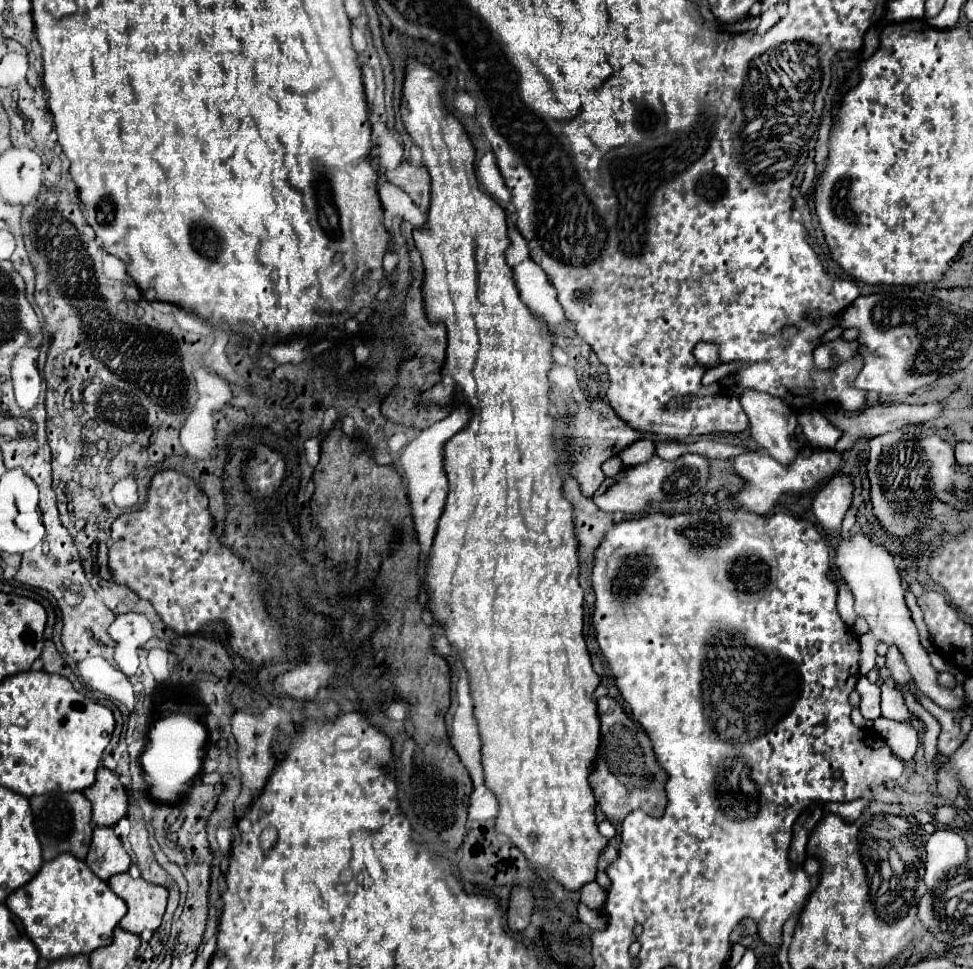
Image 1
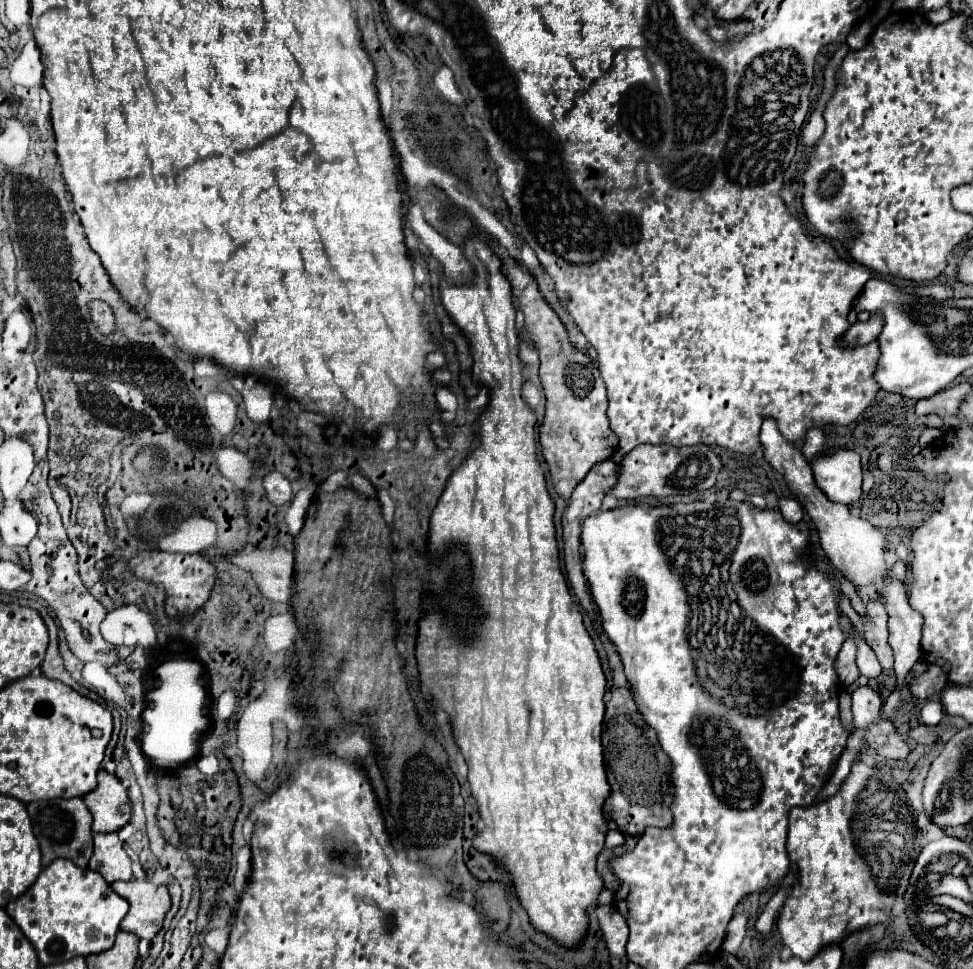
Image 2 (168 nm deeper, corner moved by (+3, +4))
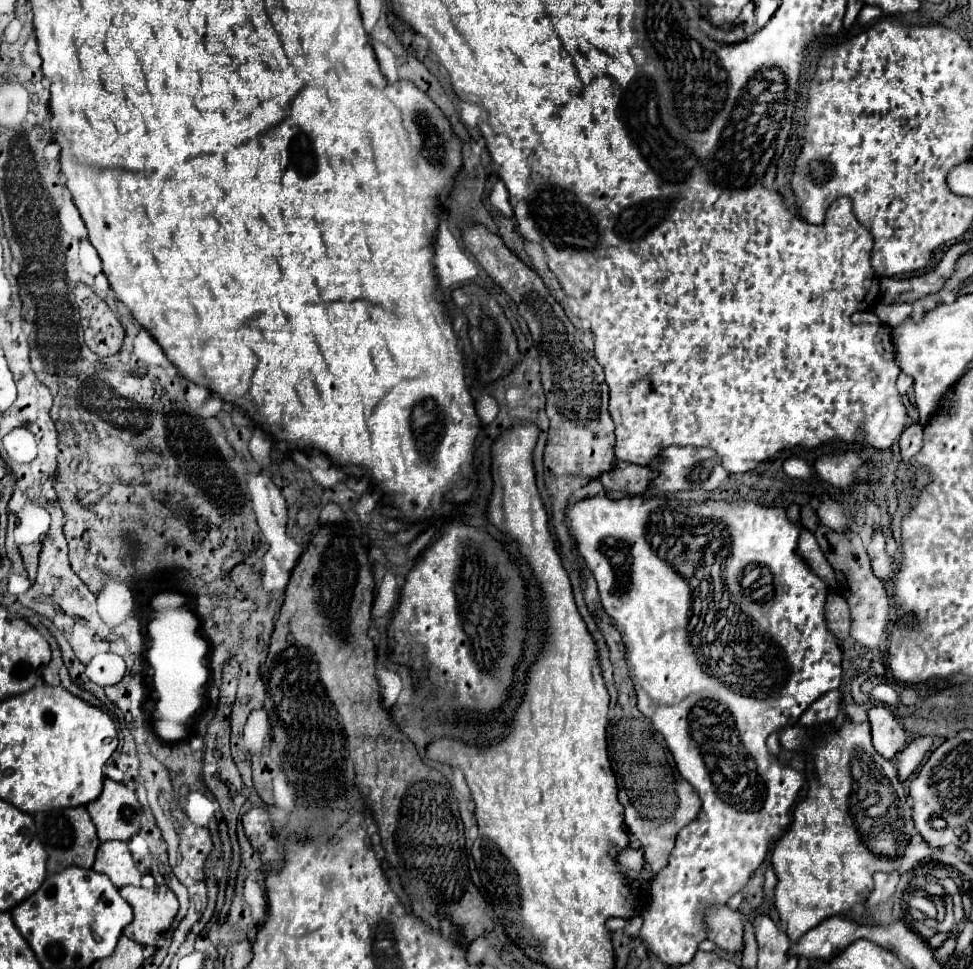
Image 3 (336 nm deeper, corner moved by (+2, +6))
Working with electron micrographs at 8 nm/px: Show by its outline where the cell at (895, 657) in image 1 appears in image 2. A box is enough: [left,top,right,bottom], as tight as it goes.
[858,587,894,673]

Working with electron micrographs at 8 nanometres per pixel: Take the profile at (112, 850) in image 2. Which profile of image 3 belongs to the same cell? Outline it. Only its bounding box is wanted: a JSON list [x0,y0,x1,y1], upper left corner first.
[93,841,141,889]

